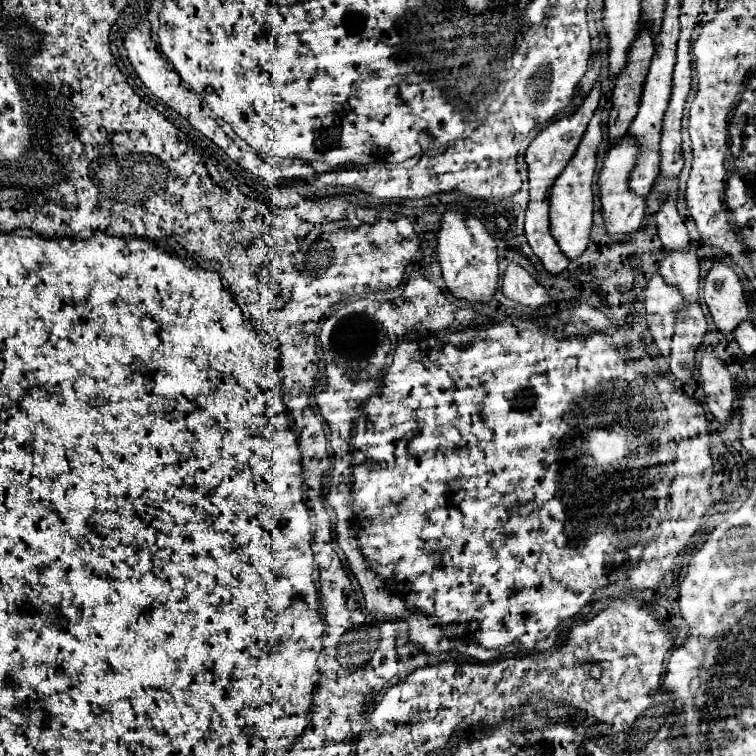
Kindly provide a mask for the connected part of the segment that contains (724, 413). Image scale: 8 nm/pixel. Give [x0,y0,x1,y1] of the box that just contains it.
[700,355,734,425]

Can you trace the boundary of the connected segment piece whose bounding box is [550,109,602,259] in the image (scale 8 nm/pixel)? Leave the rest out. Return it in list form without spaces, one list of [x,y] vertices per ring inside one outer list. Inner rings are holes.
[[[600,109],[596,115],[590,119],[588,129],[570,159],[570,163],[564,167],[560,177],[556,179],[552,191],[550,191],[550,233],[556,239],[560,251],[568,259],[576,259],[578,255],[584,253],[590,237],[590,227],[592,227],[592,179],[596,171],[596,149],[602,141],[602,129],[600,129]]]

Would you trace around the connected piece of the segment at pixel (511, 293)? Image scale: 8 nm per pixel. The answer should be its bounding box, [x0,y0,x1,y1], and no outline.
[502,265,552,309]

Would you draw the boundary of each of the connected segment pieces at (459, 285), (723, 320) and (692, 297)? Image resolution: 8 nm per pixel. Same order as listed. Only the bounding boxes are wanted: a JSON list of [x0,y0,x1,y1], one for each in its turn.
[[438,207,498,303],[704,261,750,337],[660,247,698,303]]

